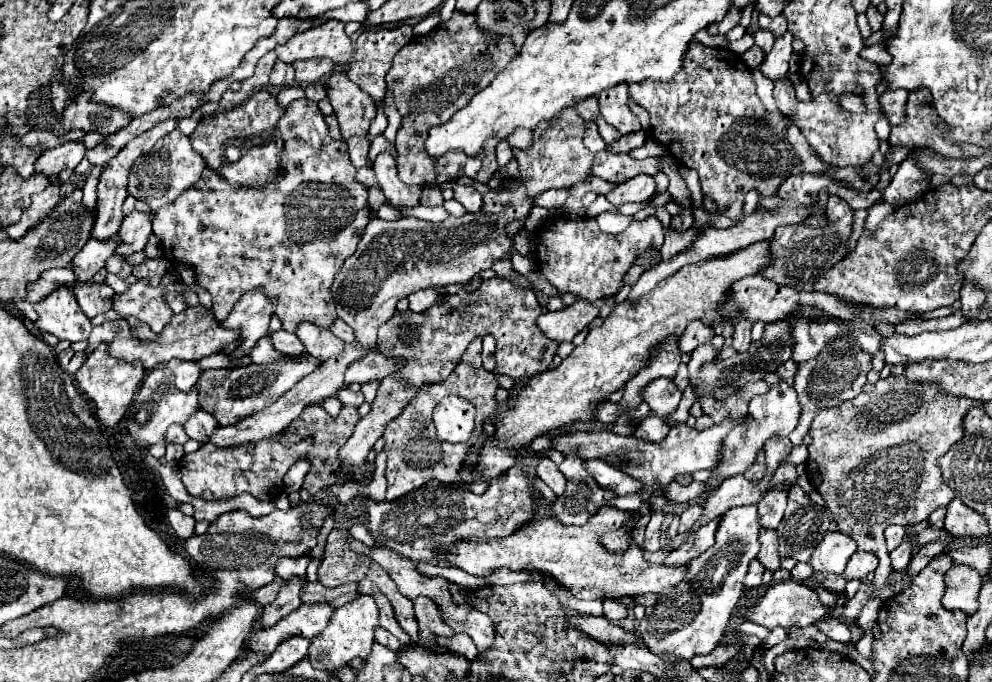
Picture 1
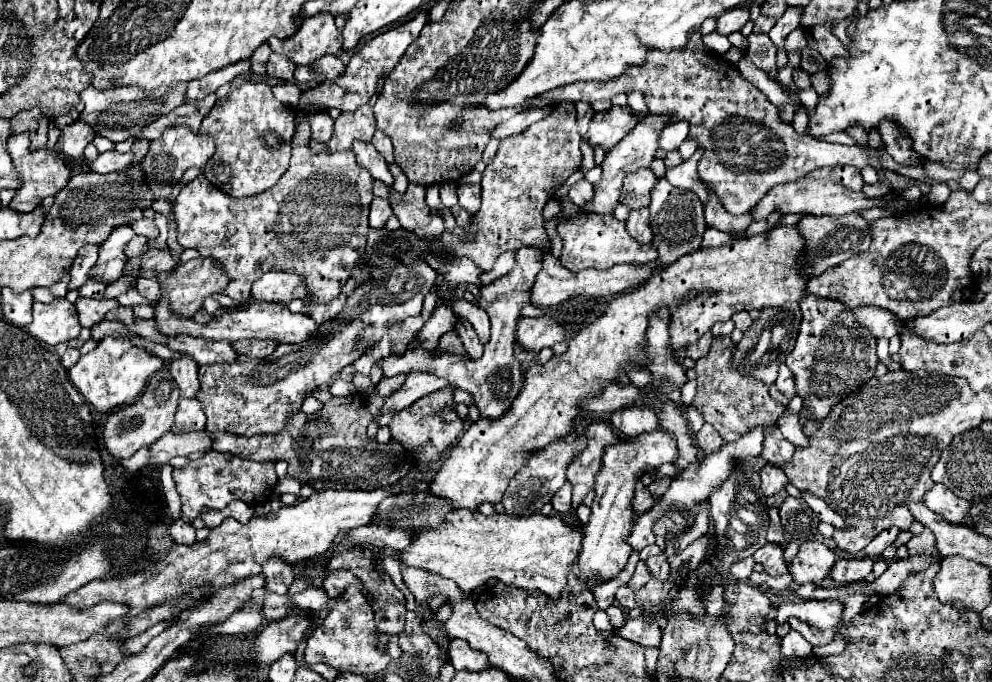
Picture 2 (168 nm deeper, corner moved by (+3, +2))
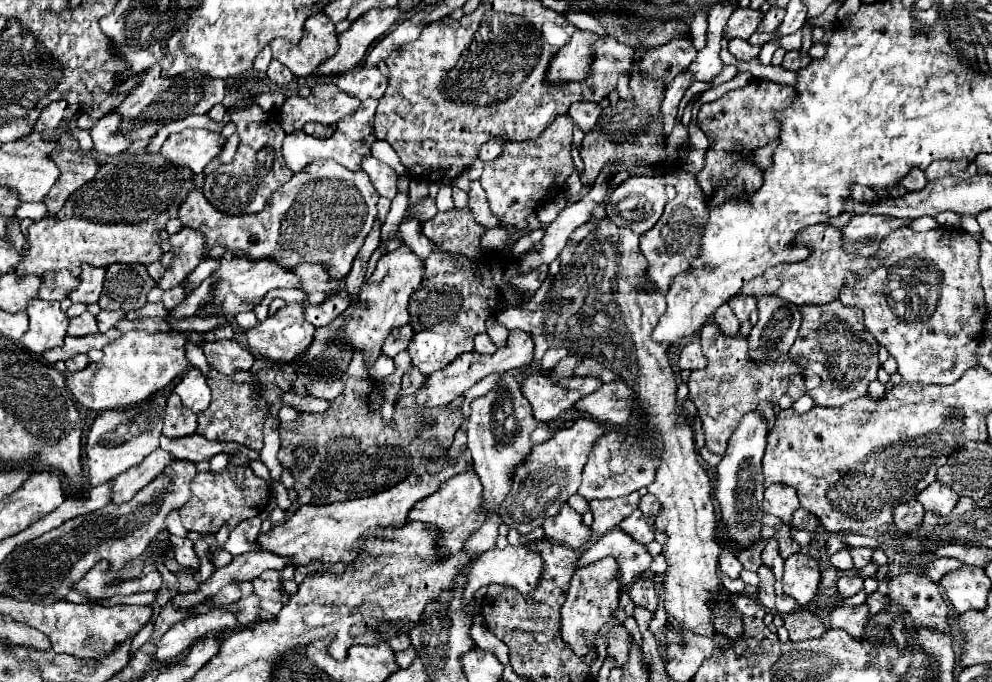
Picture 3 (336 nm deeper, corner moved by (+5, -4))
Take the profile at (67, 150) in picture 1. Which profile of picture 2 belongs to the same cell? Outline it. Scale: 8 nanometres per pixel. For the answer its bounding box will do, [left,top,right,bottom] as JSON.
[61,122,97,158]

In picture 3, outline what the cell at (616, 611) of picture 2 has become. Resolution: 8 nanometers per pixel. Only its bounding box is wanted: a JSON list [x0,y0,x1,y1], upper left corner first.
[607,624,629,664]

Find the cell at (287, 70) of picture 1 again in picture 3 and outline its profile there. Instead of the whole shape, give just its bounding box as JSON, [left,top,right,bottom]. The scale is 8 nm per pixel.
[267,60,295,86]

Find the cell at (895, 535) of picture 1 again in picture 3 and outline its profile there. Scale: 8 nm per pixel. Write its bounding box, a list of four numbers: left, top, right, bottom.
[851,548,873,570]

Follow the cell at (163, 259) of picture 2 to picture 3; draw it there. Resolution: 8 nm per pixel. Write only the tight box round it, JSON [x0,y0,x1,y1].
[157,227,205,290]

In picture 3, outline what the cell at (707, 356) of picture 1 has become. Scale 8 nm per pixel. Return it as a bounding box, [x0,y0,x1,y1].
[689,322,803,456]

